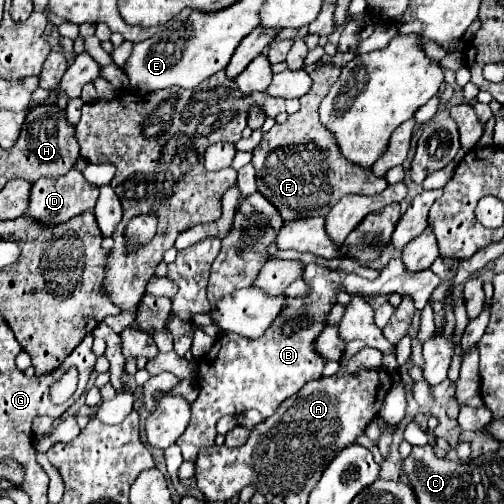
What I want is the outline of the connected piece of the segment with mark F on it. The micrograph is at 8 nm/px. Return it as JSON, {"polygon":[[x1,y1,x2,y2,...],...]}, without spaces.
{"polygon":[[332,62,316,68,312,78,312,88,300,98,302,108,288,116,284,124,274,124,270,132,266,132,260,144,252,152,252,166,256,170,258,192,268,198,280,212,284,222,312,218,312,216,328,216,332,206,348,194,366,194,374,196,386,190,386,180,376,178,372,170,364,172,364,168,356,168,340,156,336,144,332,144,332,136,322,128,318,118,320,100,328,94,328,88,340,76,338,66]]}

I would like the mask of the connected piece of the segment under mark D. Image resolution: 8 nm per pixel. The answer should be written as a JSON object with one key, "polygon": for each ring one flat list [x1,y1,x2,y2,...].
{"polygon":[[70,170,66,176,56,178,56,180,48,180,48,178,40,178,32,184,30,188,30,200,28,200,28,208,26,208,26,216,30,216,32,220,40,222,42,226,56,226,62,224,78,214,84,214,88,210,94,210,96,200,98,200,98,186,88,184,88,180,78,172,78,170]]}

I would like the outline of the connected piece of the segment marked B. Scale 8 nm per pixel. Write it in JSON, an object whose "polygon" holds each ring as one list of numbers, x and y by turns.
{"polygon":[[390,260,388,266,378,274,376,280,364,280,358,274,338,272,320,264,308,264,304,268,302,280,308,284,310,292,306,298,288,298,284,310,276,316,268,332,260,338,250,340,224,332,216,338,214,346,206,356,198,360,196,382,198,398,190,404,190,424,186,432,178,438,184,460,196,460,200,448,214,446,216,422,226,414,242,414,246,410,258,410,264,418,270,418,278,406,294,396,306,382,318,380,322,376,326,360,316,352,314,342,326,326,326,316,336,304,336,292,344,290,350,296,388,296,400,294,410,296,416,310,422,310,434,288,440,286,440,278,432,270,408,272,400,260]]}

